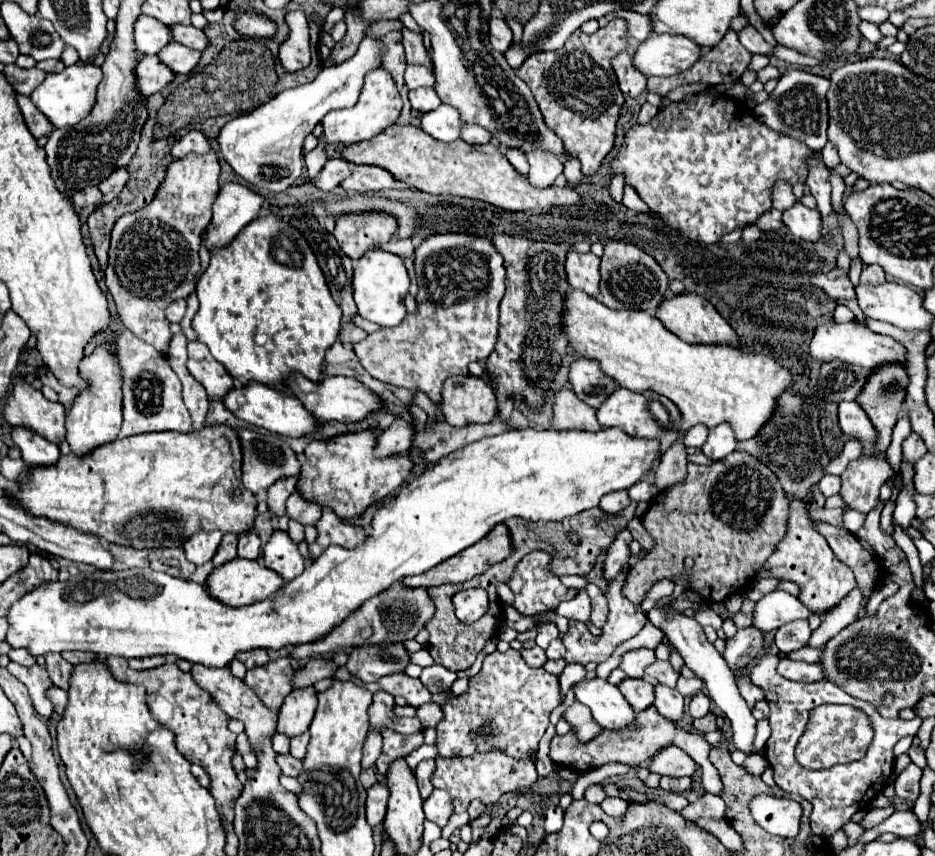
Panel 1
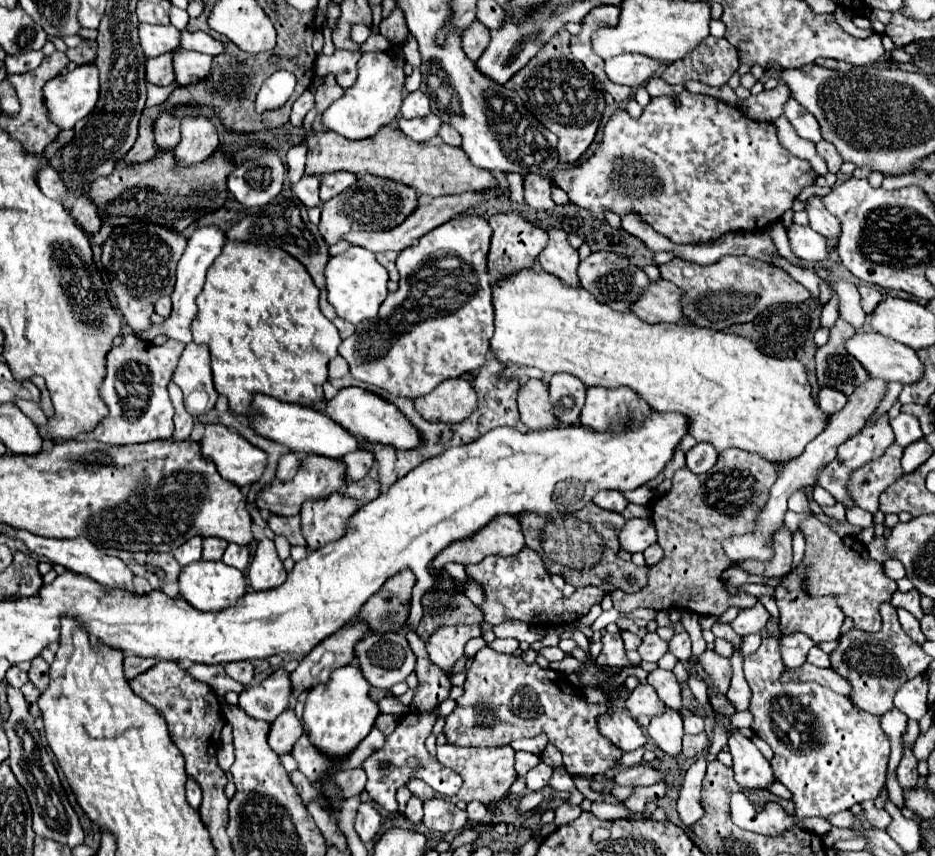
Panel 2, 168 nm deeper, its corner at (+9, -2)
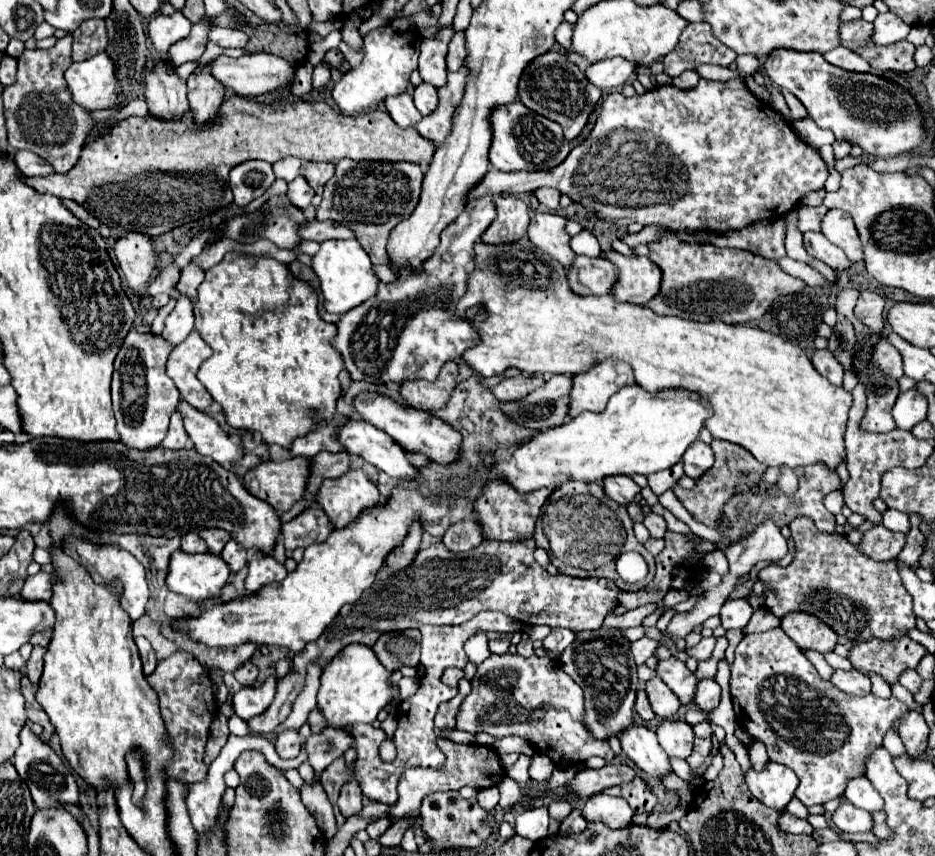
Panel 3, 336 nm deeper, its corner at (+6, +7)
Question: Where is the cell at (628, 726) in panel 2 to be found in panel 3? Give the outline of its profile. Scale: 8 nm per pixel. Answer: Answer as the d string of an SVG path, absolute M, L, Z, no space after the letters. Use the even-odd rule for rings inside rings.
M632 724L618 734L618 740L626 756L646 774L662 778L662 774L672 770L668 764L668 754L662 750L656 734L650 728Z

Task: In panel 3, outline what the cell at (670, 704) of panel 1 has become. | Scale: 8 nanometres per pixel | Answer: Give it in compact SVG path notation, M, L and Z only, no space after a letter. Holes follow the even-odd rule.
M662 720L656 734L658 734L660 746L668 756L688 758L688 754L692 752L694 732L692 732L692 726L686 724L684 720Z

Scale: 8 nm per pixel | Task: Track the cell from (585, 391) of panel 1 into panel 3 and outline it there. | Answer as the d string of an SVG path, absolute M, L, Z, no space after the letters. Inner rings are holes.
M556 374L540 390L528 394L522 402L506 402L504 412L532 430L544 430L546 426L562 424L568 416L572 376Z

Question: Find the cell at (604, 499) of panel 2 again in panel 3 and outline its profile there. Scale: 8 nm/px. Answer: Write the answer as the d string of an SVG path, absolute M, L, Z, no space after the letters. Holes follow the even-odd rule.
M624 476L604 478L602 488L608 498L612 498L614 502L624 504L624 506L630 504L640 494L640 486L632 478L624 478Z

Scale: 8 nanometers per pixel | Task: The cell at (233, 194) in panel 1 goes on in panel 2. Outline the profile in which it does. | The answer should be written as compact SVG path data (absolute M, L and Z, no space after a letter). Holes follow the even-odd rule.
M203 227L199 231L195 231L189 241L187 241L187 247L185 247L185 253L183 257L179 259L177 263L177 283L175 283L175 289L171 293L171 301L173 301L173 311L171 315L159 323L159 325L151 325L149 331L143 331L139 335L141 341L153 341L157 335L167 335L169 339L177 339L181 343L191 343L191 323L197 315L197 303L195 303L195 297L201 293L201 287L205 283L205 273L207 269L213 265L213 261L221 255L223 251L223 245L225 245L225 235L221 229L217 227Z

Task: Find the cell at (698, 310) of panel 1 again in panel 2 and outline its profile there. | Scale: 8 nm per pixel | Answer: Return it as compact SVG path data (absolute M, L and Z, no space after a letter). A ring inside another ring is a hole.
M665 279L651 281L641 293L641 299L633 303L631 313L647 323L685 325L685 317L681 315L681 291Z

